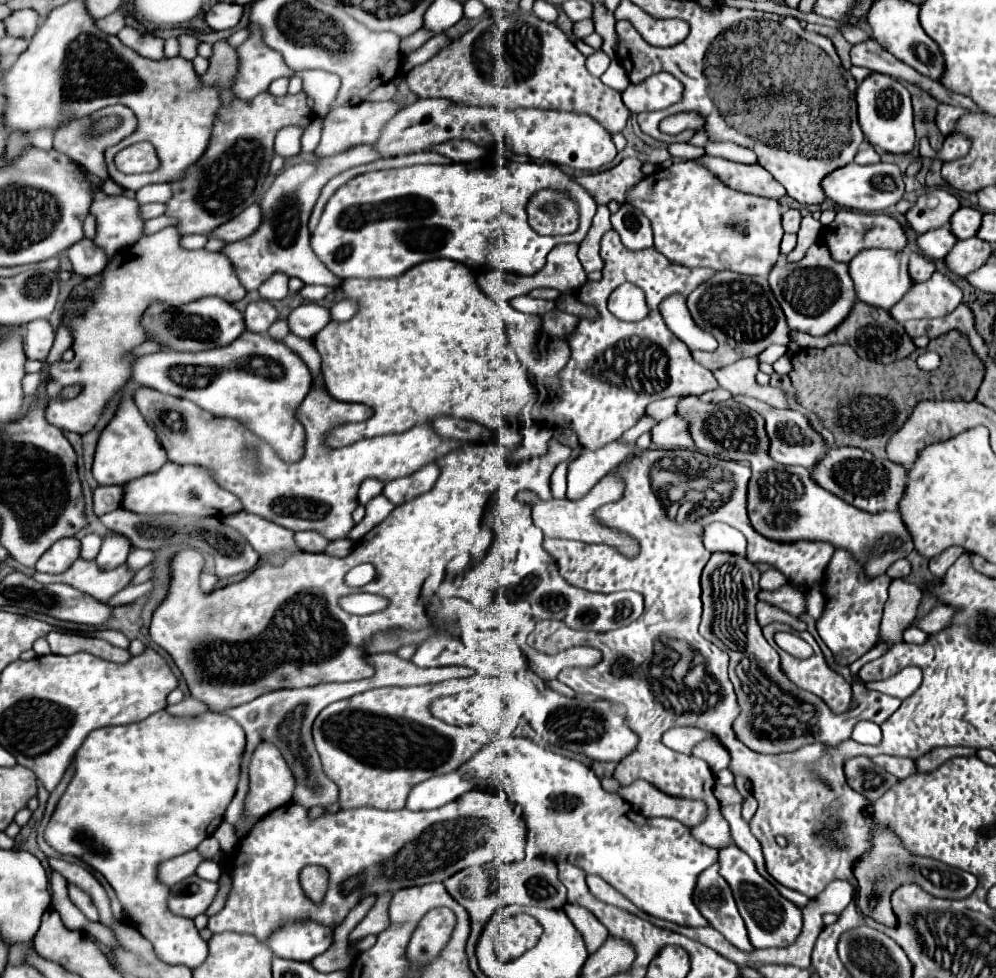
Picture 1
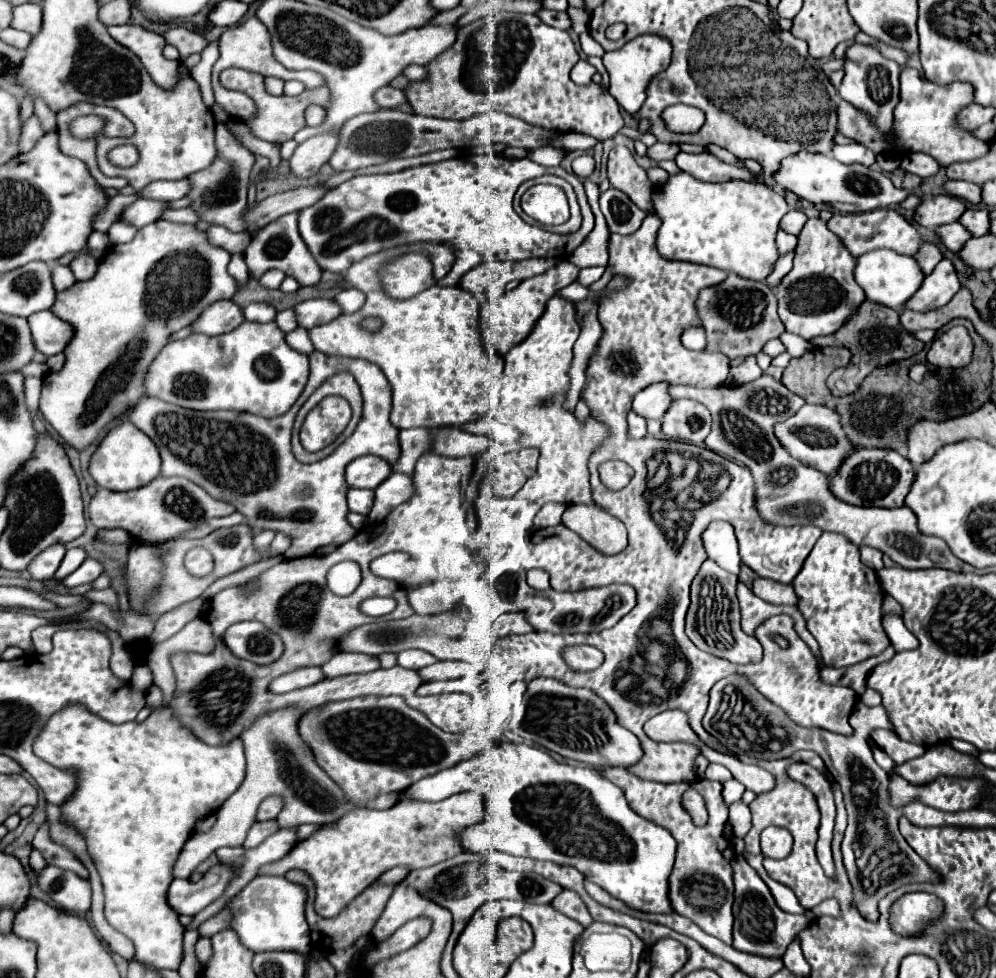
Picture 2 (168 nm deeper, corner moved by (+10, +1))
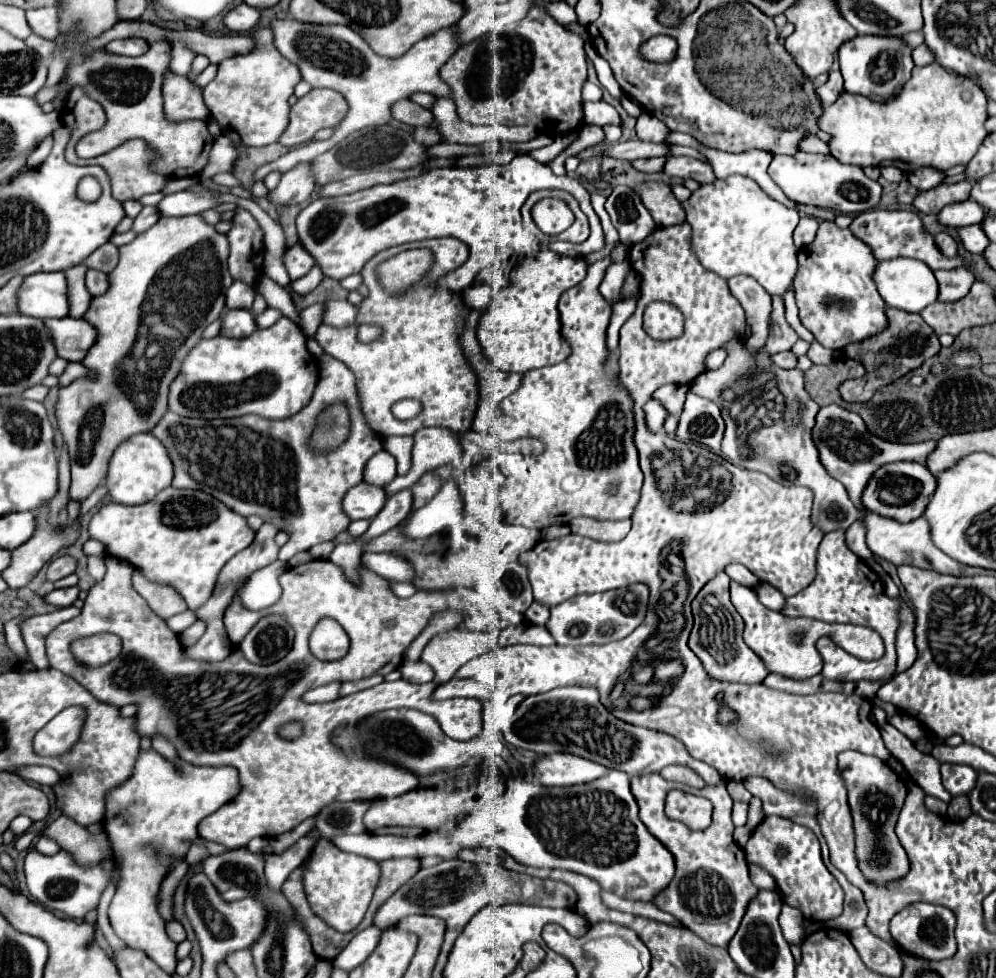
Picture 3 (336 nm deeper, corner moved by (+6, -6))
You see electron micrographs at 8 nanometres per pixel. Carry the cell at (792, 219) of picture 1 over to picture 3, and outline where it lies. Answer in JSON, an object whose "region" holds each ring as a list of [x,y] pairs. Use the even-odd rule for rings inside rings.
{"region":[[[808,215],[802,217],[800,223],[798,223],[798,227],[794,229],[794,245],[796,245],[798,249],[802,249],[802,247],[806,247],[808,243],[812,243],[812,239],[816,237],[818,225],[820,225],[818,219],[808,217]]]}

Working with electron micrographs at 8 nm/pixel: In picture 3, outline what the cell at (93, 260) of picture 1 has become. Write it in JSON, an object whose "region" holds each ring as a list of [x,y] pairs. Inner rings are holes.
{"region":[[[90,269],[86,273],[86,287],[88,291],[92,293],[92,297],[98,297],[98,295],[104,295],[110,287],[108,283],[108,275],[102,273],[102,271],[96,271],[96,269]]]}

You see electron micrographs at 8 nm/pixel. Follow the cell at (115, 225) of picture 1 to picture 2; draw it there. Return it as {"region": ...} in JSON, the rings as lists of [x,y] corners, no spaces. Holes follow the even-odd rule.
{"region":[[[138,198],[134,204],[130,204],[118,218],[118,222],[130,224],[134,228],[144,228],[146,224],[158,220],[158,216],[166,210],[166,202],[156,202],[156,200],[146,200]]]}

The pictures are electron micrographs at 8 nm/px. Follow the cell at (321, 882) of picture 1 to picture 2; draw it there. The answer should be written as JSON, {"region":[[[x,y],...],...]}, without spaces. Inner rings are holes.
{"region":[[[292,870],[292,872],[286,872],[286,878],[290,882],[296,882],[296,884],[304,884],[306,890],[308,890],[308,898],[305,906],[305,916],[308,924],[310,924],[310,938],[312,938],[312,948],[314,950],[328,950],[328,952],[336,952],[336,950],[344,950],[344,948],[350,948],[358,936],[366,936],[370,934],[372,926],[376,924],[376,920],[380,918],[390,894],[392,894],[392,886],[370,886],[366,888],[356,900],[352,900],[338,916],[334,918],[322,918],[316,914],[314,909],[315,900],[315,885],[312,878],[308,874],[300,874],[300,870]]]}

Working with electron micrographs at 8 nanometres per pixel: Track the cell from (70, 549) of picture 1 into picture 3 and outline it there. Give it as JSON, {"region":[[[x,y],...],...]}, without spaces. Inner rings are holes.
{"region":[[[64,555],[64,557],[58,557],[50,563],[46,577],[48,577],[48,581],[58,581],[58,579],[74,573],[74,569],[76,569],[76,559],[70,555]]]}

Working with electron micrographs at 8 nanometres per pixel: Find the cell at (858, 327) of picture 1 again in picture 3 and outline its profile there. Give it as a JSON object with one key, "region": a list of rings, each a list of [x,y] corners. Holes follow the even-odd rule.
{"region":[[[886,309],[888,329],[878,335],[872,335],[860,343],[850,343],[844,347],[844,353],[856,361],[862,361],[866,367],[866,375],[862,379],[846,381],[840,387],[840,393],[846,401],[868,401],[880,387],[900,379],[908,371],[920,367],[926,359],[934,357],[940,351],[938,335],[918,313],[906,313],[900,309]]]}

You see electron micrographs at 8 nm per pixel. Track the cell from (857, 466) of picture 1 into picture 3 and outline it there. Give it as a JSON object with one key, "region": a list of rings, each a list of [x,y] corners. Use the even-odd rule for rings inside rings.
{"region":[[[900,461],[900,463],[884,465],[874,473],[874,477],[870,479],[862,495],[862,503],[872,513],[894,519],[898,523],[908,523],[924,515],[924,509],[934,489],[936,489],[936,477],[928,471],[926,465],[912,463],[912,461]]]}

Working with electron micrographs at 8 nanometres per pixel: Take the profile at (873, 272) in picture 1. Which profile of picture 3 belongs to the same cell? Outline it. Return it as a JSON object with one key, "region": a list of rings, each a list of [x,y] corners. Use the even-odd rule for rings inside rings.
{"region":[[[890,259],[880,261],[874,273],[874,281],[878,285],[878,293],[886,301],[888,307],[902,309],[908,313],[920,313],[924,307],[932,305],[938,299],[938,283],[934,271],[920,263],[918,259]]]}

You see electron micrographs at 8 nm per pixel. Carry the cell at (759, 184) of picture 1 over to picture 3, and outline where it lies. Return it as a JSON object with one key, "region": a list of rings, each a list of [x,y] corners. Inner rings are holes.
{"region":[[[668,157],[662,167],[662,173],[666,173],[668,177],[680,177],[680,179],[690,177],[702,185],[712,183],[716,179],[710,165],[706,165],[698,159],[692,159],[692,157]]]}

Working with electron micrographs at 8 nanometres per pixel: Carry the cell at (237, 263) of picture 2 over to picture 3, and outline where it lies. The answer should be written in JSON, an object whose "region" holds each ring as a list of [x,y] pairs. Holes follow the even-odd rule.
{"region":[[[234,281],[226,293],[226,309],[250,309],[254,303],[254,289],[246,283]]]}

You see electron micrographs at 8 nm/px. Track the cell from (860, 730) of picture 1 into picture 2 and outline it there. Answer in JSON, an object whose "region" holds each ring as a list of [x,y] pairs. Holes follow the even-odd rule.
{"region":[[[868,738],[868,744],[870,744],[870,748],[872,748],[872,754],[874,754],[874,760],[888,772],[888,774],[892,774],[892,768],[894,768],[894,762],[890,760],[890,756],[888,754],[884,754],[870,738]]]}

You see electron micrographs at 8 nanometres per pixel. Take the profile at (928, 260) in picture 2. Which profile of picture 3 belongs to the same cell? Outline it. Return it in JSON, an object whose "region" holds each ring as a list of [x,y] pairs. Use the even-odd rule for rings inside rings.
{"region":[[[942,231],[942,233],[936,235],[936,243],[938,243],[940,251],[942,251],[944,255],[948,255],[948,257],[954,257],[956,251],[958,251],[958,241],[954,239],[954,235],[950,235],[950,233],[946,233],[946,231]]]}

